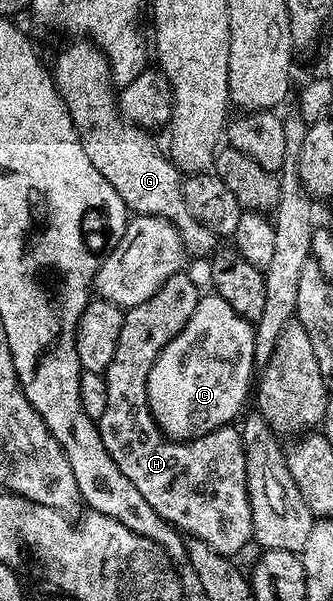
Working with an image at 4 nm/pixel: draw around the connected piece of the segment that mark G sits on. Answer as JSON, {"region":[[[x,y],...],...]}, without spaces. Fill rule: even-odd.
{"region":[[[76,38],[73,44],[68,44],[56,56],[56,65],[51,65],[52,78],[56,82],[56,89],[61,98],[66,102],[70,118],[80,135],[82,150],[86,150],[86,158],[90,158],[94,170],[118,190],[118,198],[129,210],[129,213],[137,216],[160,216],[163,220],[170,220],[178,230],[178,234],[184,243],[185,253],[189,257],[205,256],[211,257],[218,248],[218,238],[202,222],[190,214],[190,210],[184,201],[184,186],[182,183],[182,173],[171,159],[166,155],[165,149],[160,148],[152,141],[153,133],[140,127],[139,124],[128,120],[120,115],[118,107],[118,92],[114,87],[114,73],[111,64],[108,63],[107,56],[101,48],[96,47],[87,38]]]}

